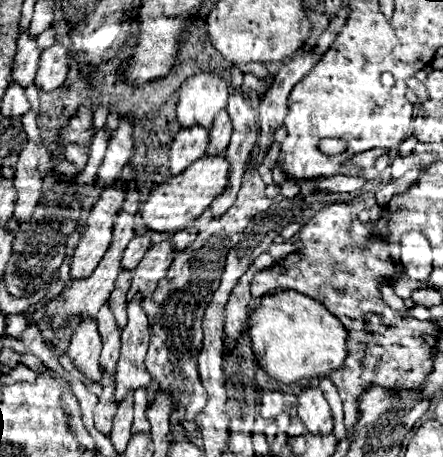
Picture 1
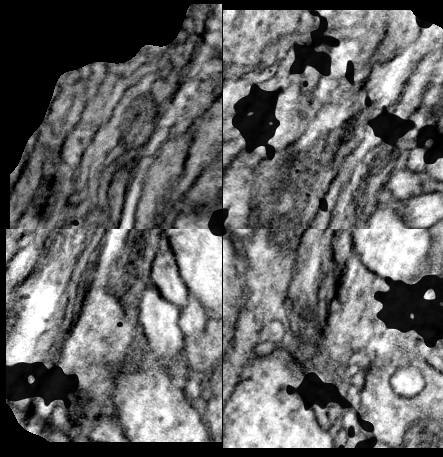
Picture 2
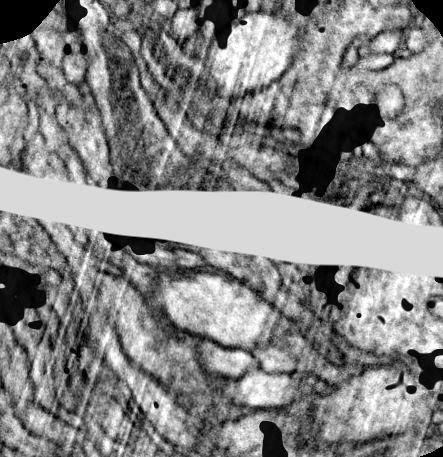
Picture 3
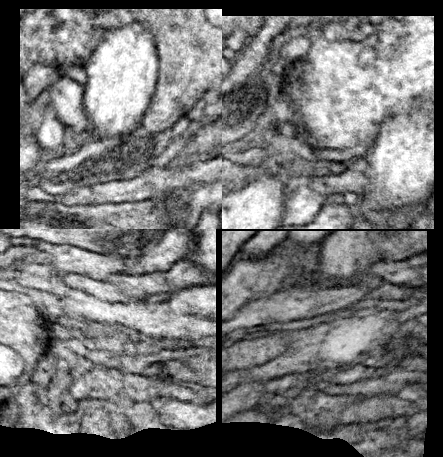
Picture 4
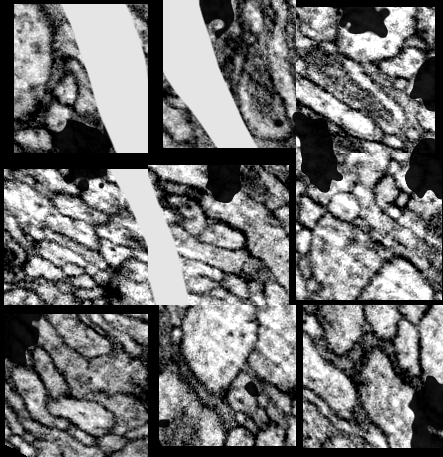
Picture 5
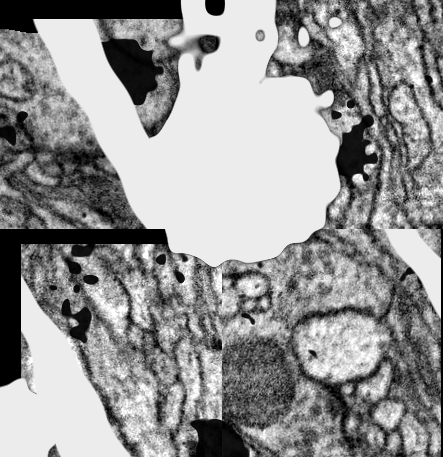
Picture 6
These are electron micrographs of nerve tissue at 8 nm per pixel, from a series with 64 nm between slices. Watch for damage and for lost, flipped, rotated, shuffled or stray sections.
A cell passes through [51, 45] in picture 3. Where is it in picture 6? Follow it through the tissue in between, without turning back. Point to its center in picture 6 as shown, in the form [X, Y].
[174, 394]

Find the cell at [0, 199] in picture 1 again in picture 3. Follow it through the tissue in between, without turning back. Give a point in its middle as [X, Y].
[46, 425]

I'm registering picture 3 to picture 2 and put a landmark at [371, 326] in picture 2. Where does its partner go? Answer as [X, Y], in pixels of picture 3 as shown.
[324, 106]

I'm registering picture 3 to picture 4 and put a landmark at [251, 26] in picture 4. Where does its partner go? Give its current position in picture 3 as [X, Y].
[391, 155]

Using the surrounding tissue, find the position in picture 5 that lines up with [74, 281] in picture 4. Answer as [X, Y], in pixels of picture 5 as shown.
[111, 223]

